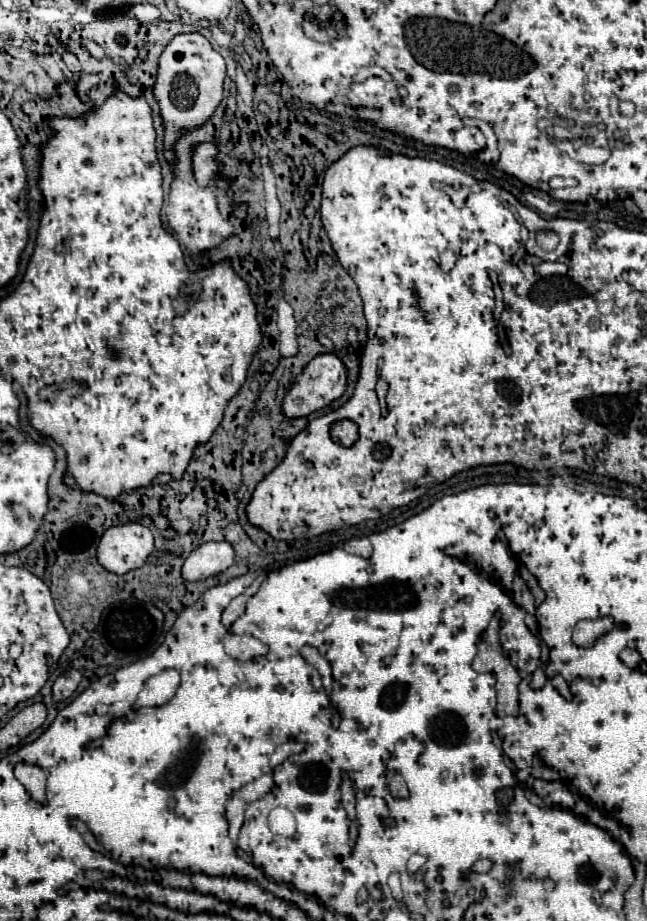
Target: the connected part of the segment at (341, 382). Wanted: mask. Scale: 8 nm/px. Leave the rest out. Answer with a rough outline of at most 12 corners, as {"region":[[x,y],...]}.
{"region":[[334,354],[310,360],[282,402],[286,418],[340,398],[346,368]]}

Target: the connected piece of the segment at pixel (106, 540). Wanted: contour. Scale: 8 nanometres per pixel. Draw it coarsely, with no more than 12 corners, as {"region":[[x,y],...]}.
{"region":[[136,522],[112,526],[98,542],[108,572],[140,568],[154,550],[152,532]]}

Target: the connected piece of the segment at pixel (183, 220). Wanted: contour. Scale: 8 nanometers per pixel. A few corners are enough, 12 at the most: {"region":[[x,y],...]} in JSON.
{"region":[[172,184],[170,226],[192,254],[234,234],[210,190]]}

